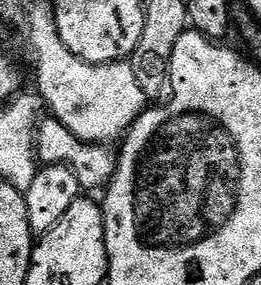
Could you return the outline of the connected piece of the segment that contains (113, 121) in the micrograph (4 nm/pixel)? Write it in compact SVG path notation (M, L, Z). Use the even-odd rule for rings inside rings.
M40 42L36 46L40 50L40 66L34 70L34 77L40 87L38 93L43 105L50 109L51 117L57 118L69 132L78 139L79 142L89 142L91 144L112 144L112 141L123 139L128 130L132 127L140 115L146 109L146 99L142 92L138 79L134 76L134 70L128 60L122 62L107 62L106 64L90 64L74 52L70 52L58 42Z

